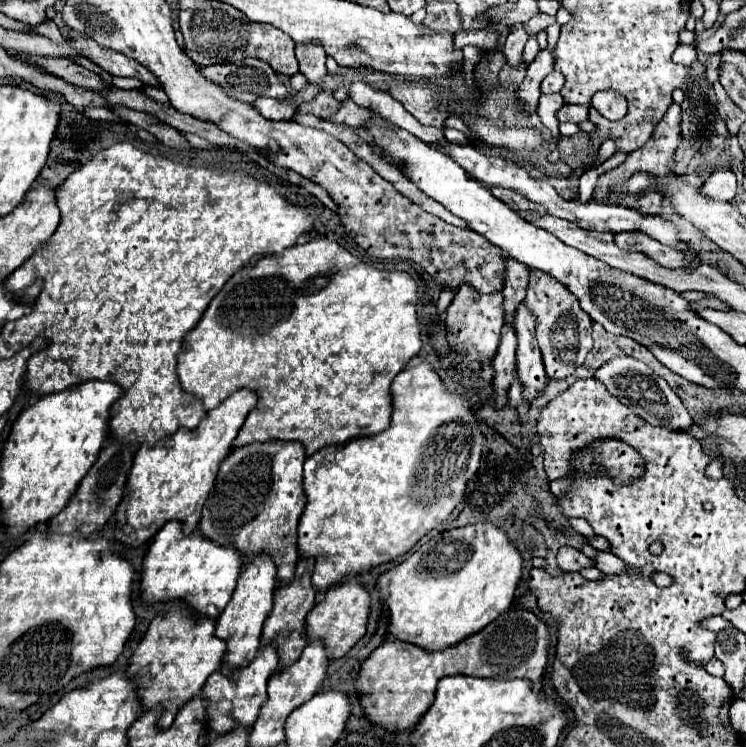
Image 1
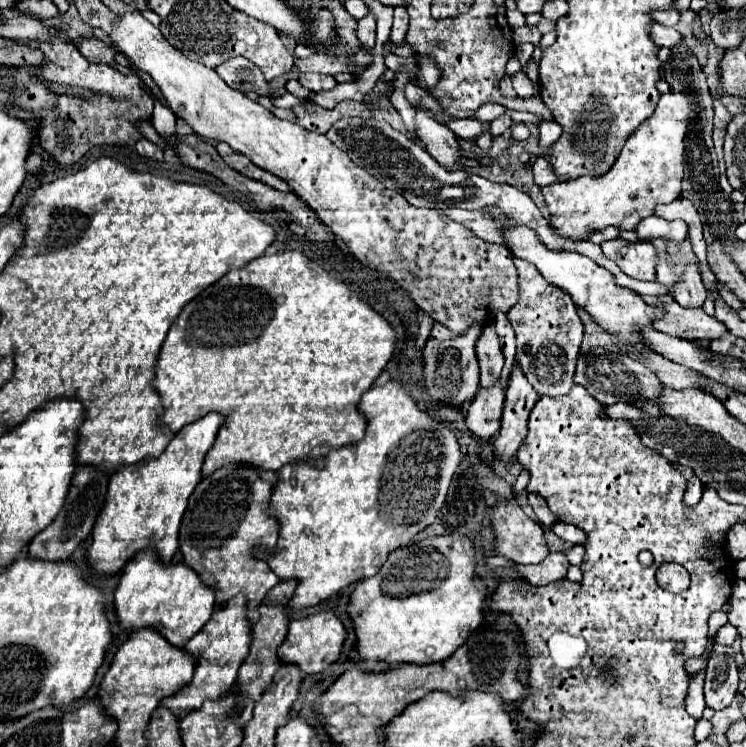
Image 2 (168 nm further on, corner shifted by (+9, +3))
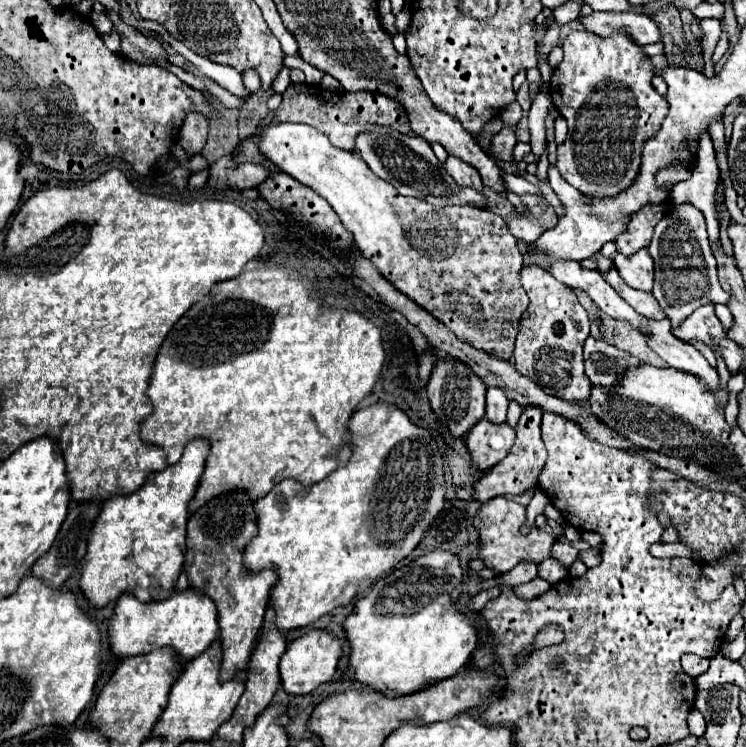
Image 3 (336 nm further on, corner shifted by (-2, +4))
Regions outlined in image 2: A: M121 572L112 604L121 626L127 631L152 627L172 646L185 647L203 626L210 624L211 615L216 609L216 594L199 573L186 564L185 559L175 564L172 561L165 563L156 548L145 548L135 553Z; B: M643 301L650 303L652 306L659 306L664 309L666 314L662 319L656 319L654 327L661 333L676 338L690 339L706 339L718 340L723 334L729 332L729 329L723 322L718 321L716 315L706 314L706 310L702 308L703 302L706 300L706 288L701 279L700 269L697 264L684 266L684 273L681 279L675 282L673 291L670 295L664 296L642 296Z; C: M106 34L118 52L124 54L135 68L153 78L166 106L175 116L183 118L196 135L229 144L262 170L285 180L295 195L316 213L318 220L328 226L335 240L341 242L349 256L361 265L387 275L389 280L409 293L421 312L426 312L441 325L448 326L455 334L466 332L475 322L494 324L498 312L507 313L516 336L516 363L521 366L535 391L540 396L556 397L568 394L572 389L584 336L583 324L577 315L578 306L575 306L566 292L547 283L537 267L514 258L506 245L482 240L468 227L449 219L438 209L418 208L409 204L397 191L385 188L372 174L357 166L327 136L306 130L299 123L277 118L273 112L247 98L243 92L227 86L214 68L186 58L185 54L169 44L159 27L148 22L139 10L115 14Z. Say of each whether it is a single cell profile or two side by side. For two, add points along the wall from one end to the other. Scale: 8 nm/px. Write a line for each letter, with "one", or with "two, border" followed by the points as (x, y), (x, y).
A: one
B: two, border (671, 293), (672, 297), (683, 306), (701, 307)
C: two, border (514, 258), (513, 264), (517, 275), (517, 299), (505, 312)

